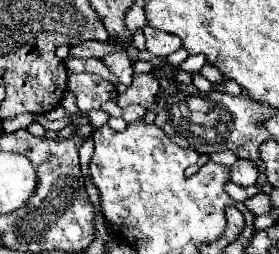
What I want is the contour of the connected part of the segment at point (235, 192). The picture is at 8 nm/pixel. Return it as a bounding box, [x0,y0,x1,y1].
[227,182,259,202]

